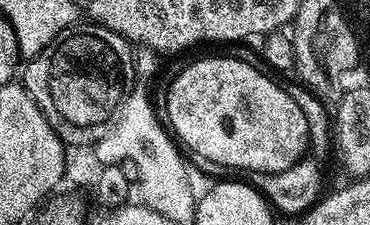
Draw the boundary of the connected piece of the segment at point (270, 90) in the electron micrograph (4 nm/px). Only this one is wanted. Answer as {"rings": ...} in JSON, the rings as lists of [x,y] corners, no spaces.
{"rings":[[[212,55],[190,62],[173,79],[172,86],[168,85],[166,89],[171,96],[170,129],[176,139],[184,137],[188,141],[190,152],[202,155],[215,166],[287,174],[293,167],[299,166],[301,158],[309,152],[306,115],[302,115],[302,107],[298,107],[298,103],[286,95],[279,80],[271,81],[264,75],[265,70],[258,68],[255,64],[242,65],[241,58],[238,61],[215,61]]]}

